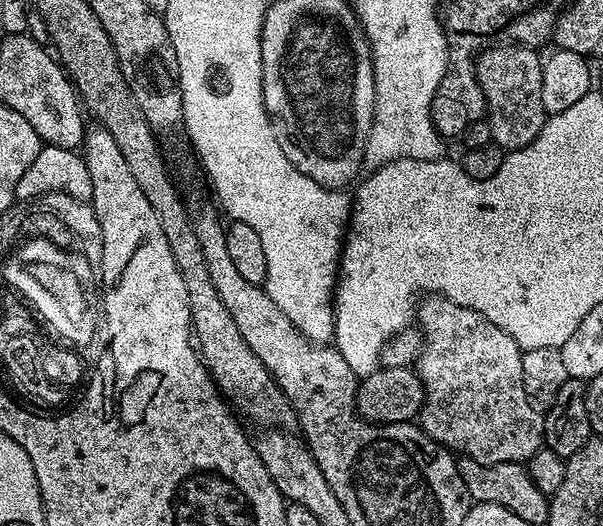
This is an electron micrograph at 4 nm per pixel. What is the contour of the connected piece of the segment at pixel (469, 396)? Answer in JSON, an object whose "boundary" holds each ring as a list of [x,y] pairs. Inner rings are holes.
{"boundary":[[[447,297],[424,298],[417,305],[422,339],[417,372],[423,380],[423,409],[418,424],[437,444],[474,457],[482,465],[526,462],[544,444],[544,418],[533,409],[522,385],[524,350],[514,337],[489,323],[483,312],[461,307]]]}

